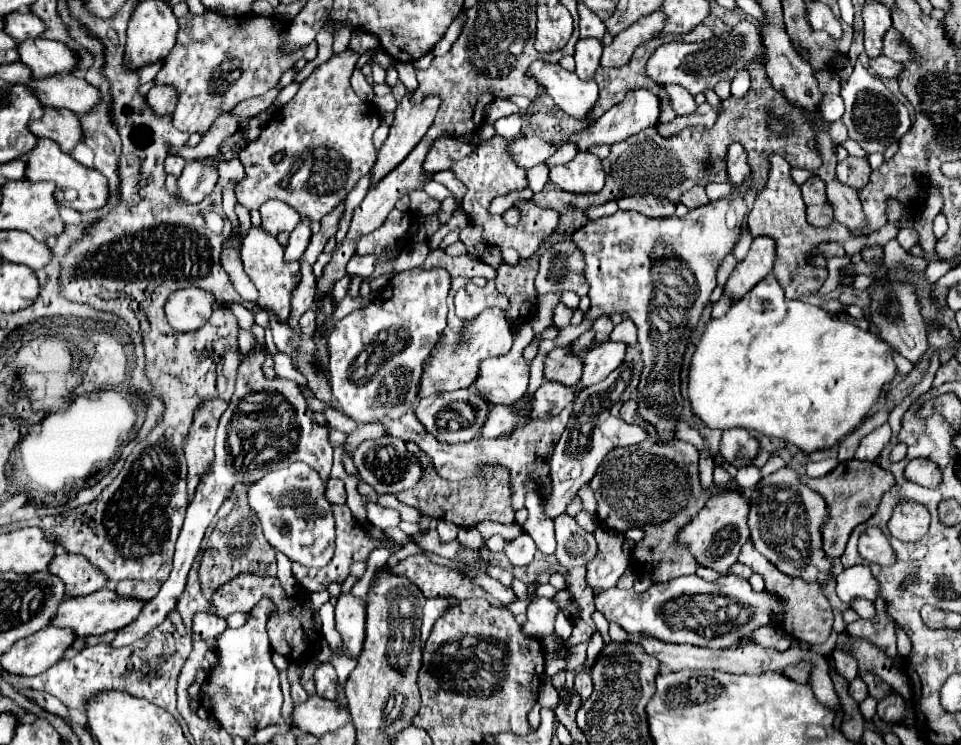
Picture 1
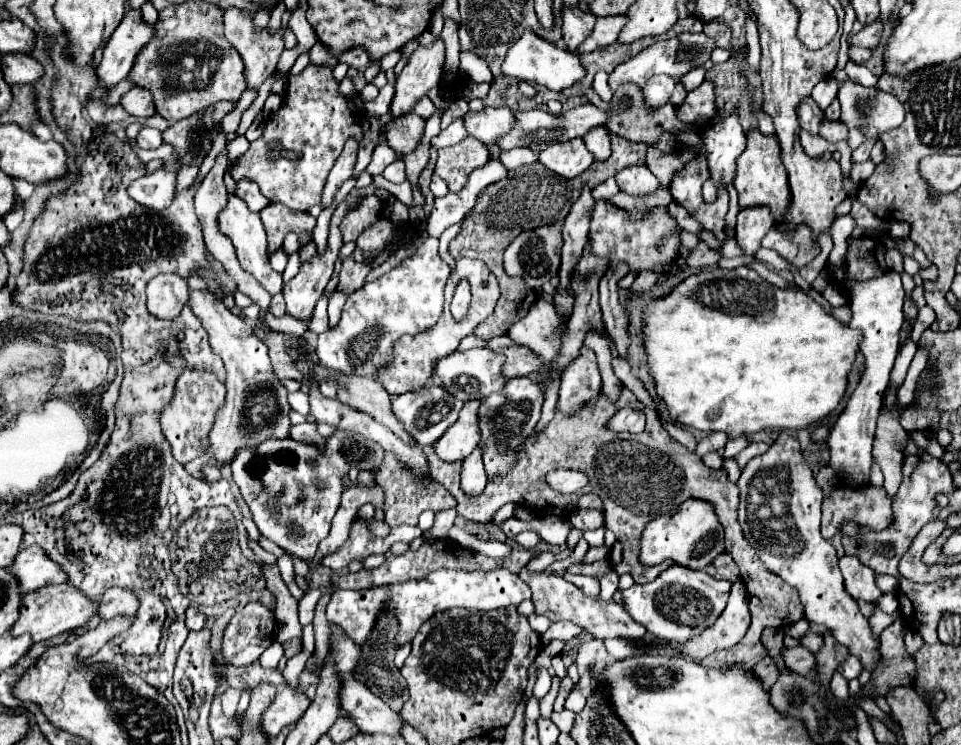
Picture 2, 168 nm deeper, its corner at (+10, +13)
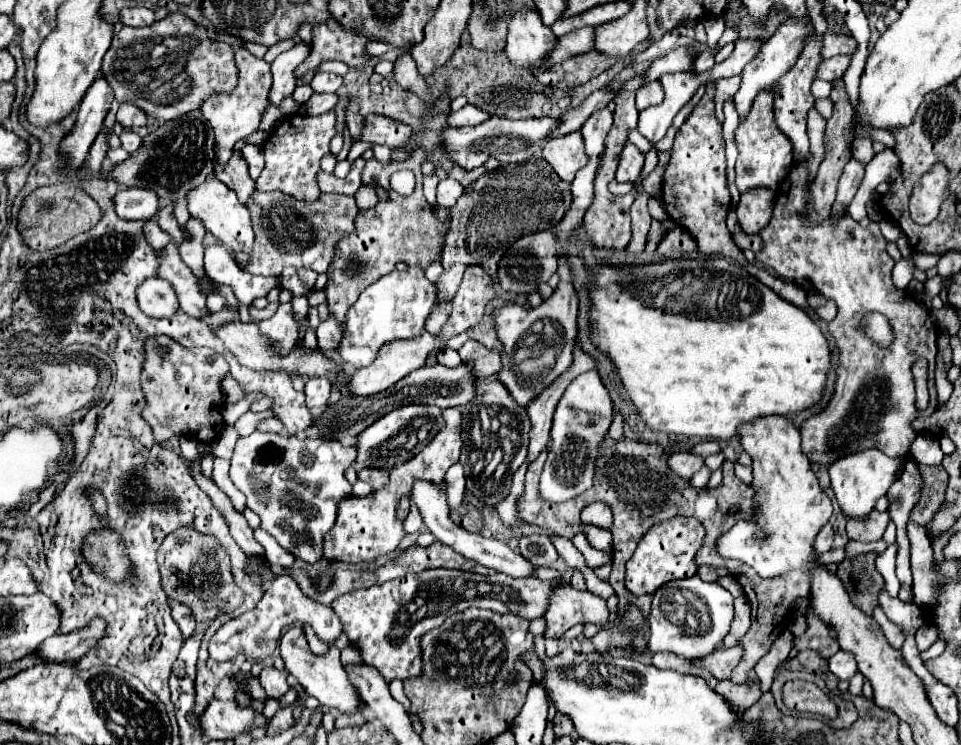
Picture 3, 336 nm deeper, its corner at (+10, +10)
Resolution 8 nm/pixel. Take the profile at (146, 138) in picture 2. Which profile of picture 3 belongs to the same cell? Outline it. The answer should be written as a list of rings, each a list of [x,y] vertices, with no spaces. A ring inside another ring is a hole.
[[[124,131],[120,135],[120,141],[122,141],[122,149],[126,149],[128,153],[134,153],[138,149],[138,145],[142,145],[140,133],[134,133],[134,131]]]

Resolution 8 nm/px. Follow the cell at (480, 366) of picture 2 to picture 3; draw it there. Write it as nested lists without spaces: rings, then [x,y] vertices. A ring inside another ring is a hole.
[[[460,363],[458,367],[444,367],[444,365],[424,365],[422,369],[416,369],[398,385],[392,385],[390,389],[368,395],[368,397],[350,397],[350,399],[340,399],[336,405],[324,409],[322,415],[316,417],[314,427],[318,429],[320,437],[324,439],[338,439],[346,441],[348,437],[358,437],[366,427],[370,427],[374,421],[384,417],[396,407],[412,405],[412,403],[424,403],[424,405],[438,405],[442,409],[448,407],[464,407],[474,399],[476,393],[476,377],[474,377],[474,365]]]

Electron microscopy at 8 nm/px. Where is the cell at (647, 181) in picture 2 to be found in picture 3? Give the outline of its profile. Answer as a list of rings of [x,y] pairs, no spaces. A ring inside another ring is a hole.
[[[628,141],[620,153],[620,165],[616,171],[616,181],[636,183],[644,169],[644,155]]]

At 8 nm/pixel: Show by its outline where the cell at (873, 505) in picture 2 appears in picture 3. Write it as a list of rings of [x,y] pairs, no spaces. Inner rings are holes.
[[[826,523],[826,525],[820,529],[814,547],[816,547],[818,553],[826,553],[826,551],[832,549],[832,525],[830,525],[830,523]]]

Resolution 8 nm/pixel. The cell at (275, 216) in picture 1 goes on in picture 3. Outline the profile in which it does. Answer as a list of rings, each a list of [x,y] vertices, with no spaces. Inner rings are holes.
[[[236,153],[232,155],[226,167],[216,169],[216,177],[222,183],[230,183],[228,187],[238,195],[238,201],[242,201],[242,205],[246,205],[250,195],[256,191],[256,183],[250,179],[246,163]]]

